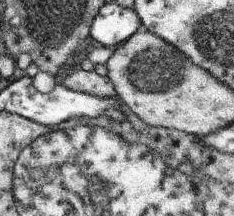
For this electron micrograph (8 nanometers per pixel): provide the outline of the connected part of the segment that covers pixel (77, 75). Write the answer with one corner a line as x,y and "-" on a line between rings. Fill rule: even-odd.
74,69
74,72
67,75
61,83
66,89
72,89
72,91
94,95
100,99
117,99
112,81
108,79
108,76
102,77
94,70

